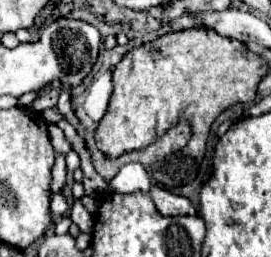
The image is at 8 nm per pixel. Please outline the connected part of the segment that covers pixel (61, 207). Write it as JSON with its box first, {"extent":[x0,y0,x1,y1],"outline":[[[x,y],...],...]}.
{"extent":[52,192,70,214],"outline":[[[62,192],[54,194],[54,196],[52,196],[52,212],[54,212],[54,214],[66,214],[68,210],[70,210],[68,198],[66,198]]]}

